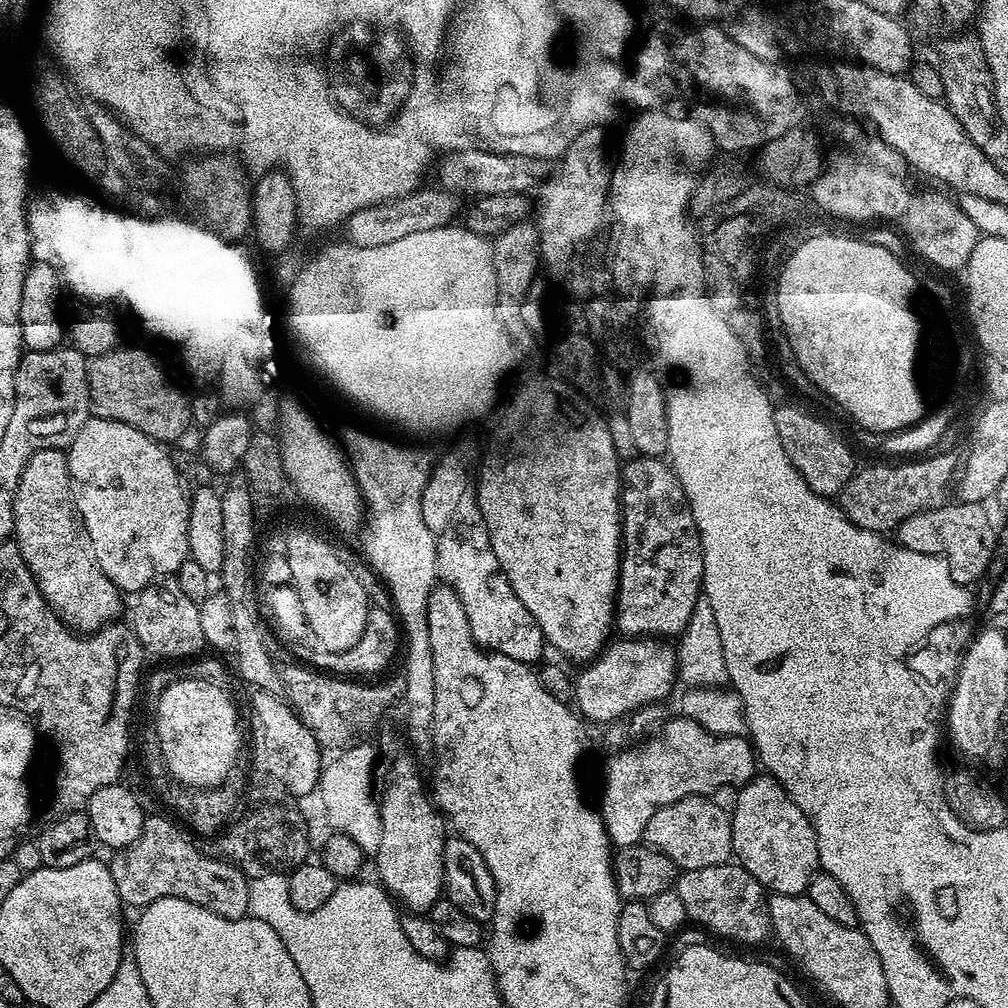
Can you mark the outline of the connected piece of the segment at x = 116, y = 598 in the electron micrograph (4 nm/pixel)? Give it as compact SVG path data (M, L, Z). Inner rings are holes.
M61 449L44 450L34 454L26 470L22 470L22 478L18 482L14 498L14 526L14 543L20 550L20 557L24 559L30 574L35 578L45 602L52 607L64 625L77 634L91 634L121 619L120 589L96 567L89 549L82 543L78 520L72 507L72 489L68 486L68 458Z

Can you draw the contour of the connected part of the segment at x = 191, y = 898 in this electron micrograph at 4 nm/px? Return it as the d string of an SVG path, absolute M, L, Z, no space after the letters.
M149 815L136 841L113 855L116 857L110 860L110 867L121 905L143 910L162 898L182 898L227 920L245 919L249 915L250 880L228 860L199 852L184 837L185 829L180 828L175 828L164 816Z

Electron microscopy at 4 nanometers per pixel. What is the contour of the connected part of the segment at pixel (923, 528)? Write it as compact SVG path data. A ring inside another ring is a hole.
M945 502L936 509L916 515L903 521L895 529L899 547L909 548L918 554L938 556L946 561L952 571L952 577L960 584L972 586L975 580L989 575L992 562L998 552L998 532L992 529L992 520L978 504Z

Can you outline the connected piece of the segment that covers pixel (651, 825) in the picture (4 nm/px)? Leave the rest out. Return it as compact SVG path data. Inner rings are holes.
M687 796L670 806L662 806L646 822L643 843L666 854L685 872L702 870L708 866L729 863L733 859L732 818L729 809L718 806L708 796Z

